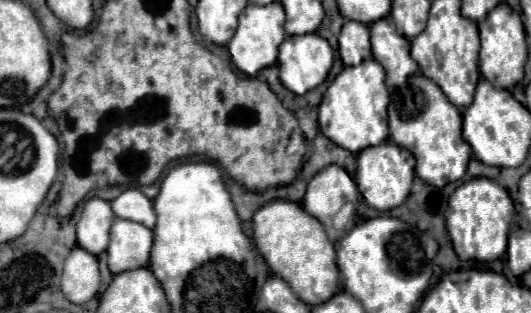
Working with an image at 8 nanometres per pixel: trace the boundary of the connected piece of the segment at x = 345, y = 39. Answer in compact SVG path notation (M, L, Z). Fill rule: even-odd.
M347 20L339 34L339 56L345 66L357 66L365 58L371 58L371 42L369 28L365 24L357 24Z

